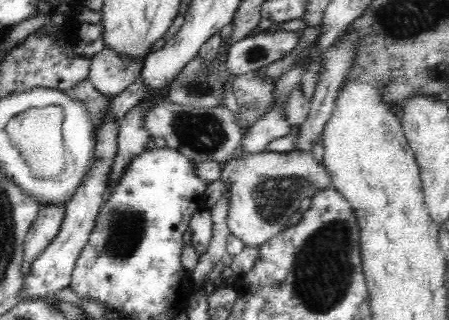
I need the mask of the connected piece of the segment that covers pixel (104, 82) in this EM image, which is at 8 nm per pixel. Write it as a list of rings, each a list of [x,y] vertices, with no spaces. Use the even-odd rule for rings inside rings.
[[[103,48],[91,59],[89,81],[102,94],[106,103],[110,103],[110,99],[116,98],[128,85],[135,83],[143,69],[143,61],[139,63],[120,58],[110,48]]]

